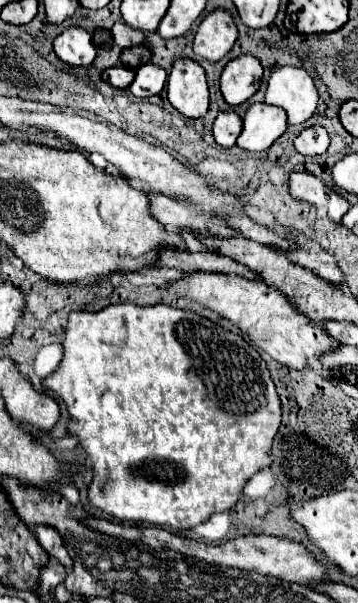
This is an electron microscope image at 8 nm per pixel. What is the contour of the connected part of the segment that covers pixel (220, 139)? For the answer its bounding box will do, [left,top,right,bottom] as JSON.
[213,111,241,149]

